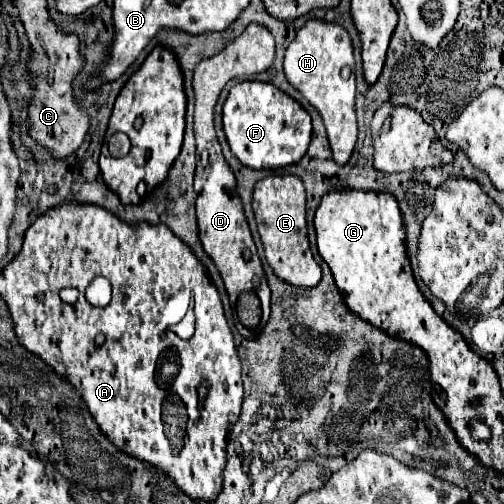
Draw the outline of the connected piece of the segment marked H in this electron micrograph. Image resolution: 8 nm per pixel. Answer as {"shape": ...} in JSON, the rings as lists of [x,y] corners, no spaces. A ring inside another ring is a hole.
{"shape":[[[308,20],[304,28],[298,30],[296,38],[290,42],[290,46],[284,52],[284,74],[286,80],[320,112],[322,122],[326,126],[332,160],[340,166],[344,166],[356,144],[356,112],[354,112],[354,76],[344,80],[340,76],[342,68],[354,68],[354,54],[352,54],[352,42],[348,32],[338,24],[326,24],[322,20]]]}

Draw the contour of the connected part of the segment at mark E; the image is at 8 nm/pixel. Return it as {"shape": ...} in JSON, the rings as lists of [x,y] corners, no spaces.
{"shape":[[[268,176],[256,182],[252,194],[252,210],[258,224],[258,234],[264,244],[264,256],[274,274],[286,284],[314,288],[320,282],[320,266],[310,254],[306,234],[306,190],[298,176]]]}

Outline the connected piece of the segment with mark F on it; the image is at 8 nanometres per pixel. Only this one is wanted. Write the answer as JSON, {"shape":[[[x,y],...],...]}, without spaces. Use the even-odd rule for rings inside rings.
{"shape":[[[240,82],[236,84],[222,110],[224,132],[232,154],[248,168],[282,168],[298,162],[312,138],[312,120],[308,112],[288,94],[268,82]]]}

